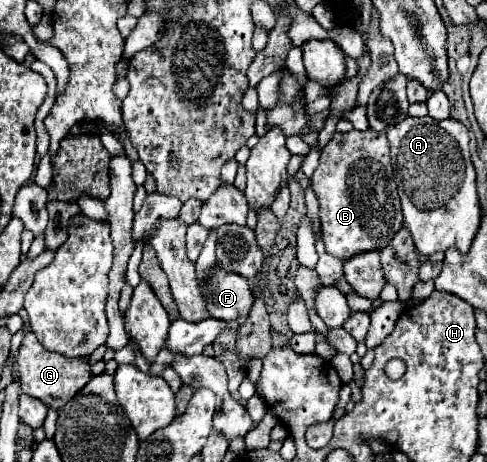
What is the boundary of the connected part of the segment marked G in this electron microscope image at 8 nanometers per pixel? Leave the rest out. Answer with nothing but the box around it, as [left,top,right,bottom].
[18,331,92,409]

